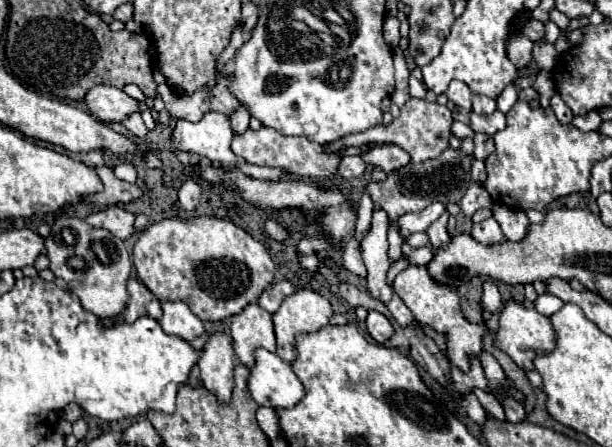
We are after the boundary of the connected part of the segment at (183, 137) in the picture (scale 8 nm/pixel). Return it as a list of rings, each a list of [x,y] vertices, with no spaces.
[[[205,113],[197,123],[179,119],[171,133],[171,139],[175,143],[175,149],[197,153],[213,163],[223,165],[243,163],[243,159],[239,159],[231,151],[233,131],[225,115]]]

